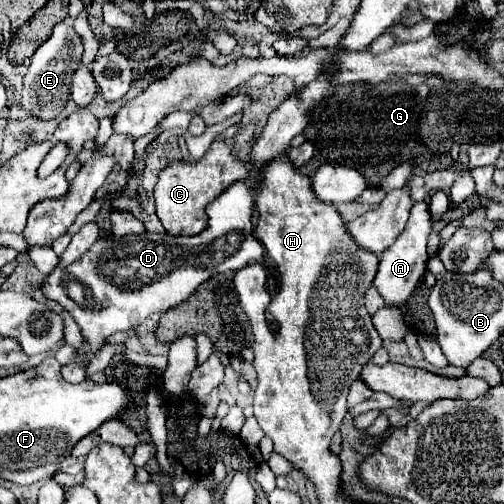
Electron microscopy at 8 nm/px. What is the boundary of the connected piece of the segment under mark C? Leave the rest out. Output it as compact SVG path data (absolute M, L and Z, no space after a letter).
M214 141L196 163L172 161L158 173L154 187L156 215L170 235L196 235L206 227L206 205L214 201L228 185L246 177L246 163L240 161L224 141Z

